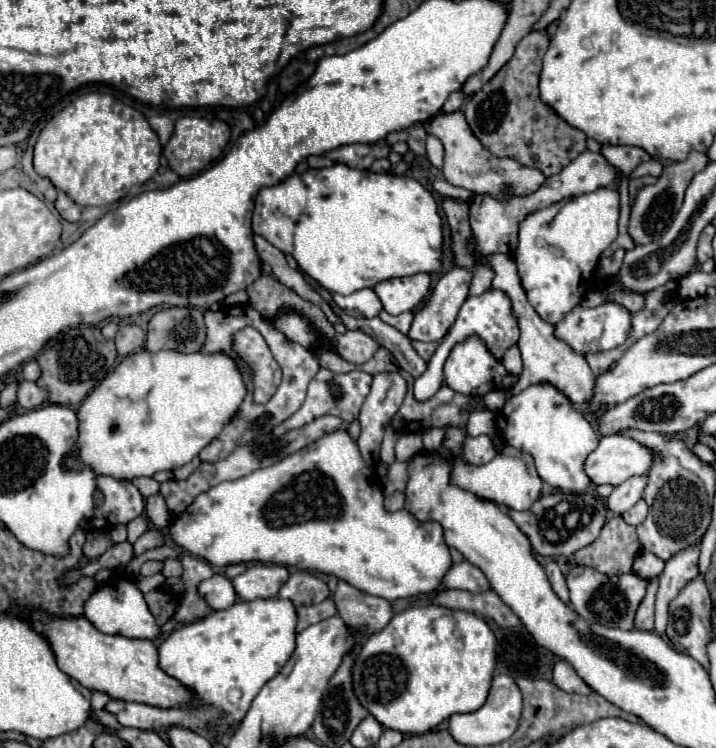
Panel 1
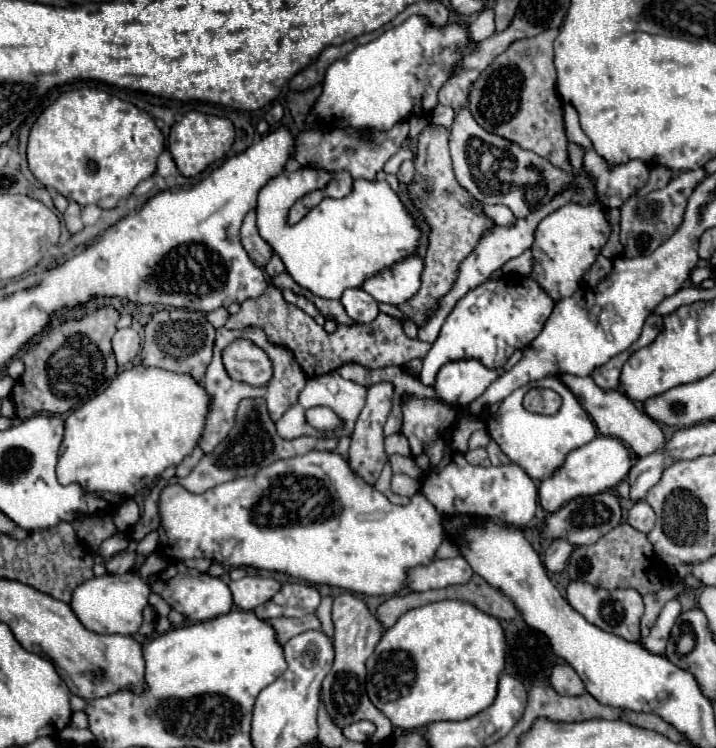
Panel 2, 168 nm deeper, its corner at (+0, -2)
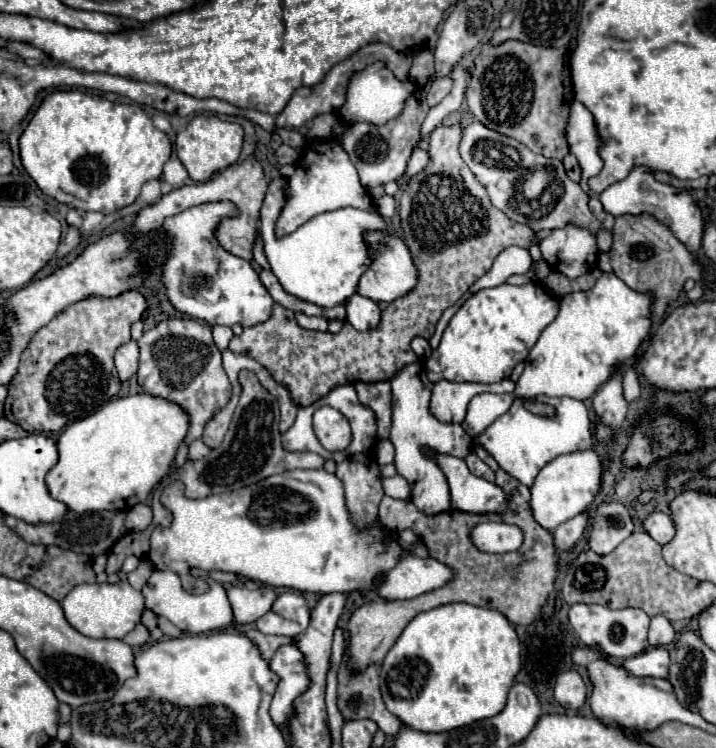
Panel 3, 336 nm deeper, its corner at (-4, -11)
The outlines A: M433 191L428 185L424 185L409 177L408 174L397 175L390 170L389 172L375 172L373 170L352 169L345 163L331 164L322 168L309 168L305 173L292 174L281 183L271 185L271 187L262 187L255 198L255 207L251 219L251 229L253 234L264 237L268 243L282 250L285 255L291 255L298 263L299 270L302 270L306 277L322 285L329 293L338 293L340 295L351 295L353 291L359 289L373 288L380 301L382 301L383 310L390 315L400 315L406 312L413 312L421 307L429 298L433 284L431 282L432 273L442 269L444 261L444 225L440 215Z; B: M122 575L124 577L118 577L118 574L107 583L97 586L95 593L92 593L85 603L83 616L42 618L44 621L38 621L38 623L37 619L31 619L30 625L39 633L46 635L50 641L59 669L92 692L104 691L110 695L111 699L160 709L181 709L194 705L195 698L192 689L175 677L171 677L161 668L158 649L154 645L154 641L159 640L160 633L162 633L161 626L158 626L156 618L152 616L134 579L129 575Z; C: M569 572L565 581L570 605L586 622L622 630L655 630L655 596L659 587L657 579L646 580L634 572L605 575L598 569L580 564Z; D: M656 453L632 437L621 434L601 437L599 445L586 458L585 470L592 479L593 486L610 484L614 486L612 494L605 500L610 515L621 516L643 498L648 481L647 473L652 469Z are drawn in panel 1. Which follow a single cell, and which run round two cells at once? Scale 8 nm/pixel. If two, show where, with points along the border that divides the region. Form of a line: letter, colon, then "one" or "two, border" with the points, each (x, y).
A: two, border (430, 275), (426, 272), (418, 272), (411, 276), (382, 280), (372, 287)
B: two, border (82, 616), (85, 616), (101, 632), (121, 634), (127, 638), (146, 638), (153, 642)
C: two, border (649, 580), (646, 585), (645, 594), (635, 610), (633, 618), (634, 627)
D: two, border (646, 475), (630, 476), (614, 486)

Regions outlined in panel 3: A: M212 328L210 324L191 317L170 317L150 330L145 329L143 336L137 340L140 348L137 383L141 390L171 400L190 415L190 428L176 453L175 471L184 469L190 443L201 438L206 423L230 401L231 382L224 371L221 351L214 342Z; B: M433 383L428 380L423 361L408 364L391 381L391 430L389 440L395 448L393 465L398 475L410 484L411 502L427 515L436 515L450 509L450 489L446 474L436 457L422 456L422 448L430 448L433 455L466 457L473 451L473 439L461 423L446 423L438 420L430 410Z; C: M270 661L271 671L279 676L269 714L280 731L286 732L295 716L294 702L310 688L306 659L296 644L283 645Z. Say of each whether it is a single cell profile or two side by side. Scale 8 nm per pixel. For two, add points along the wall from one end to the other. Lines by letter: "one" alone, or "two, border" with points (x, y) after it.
A: one
B: one
C: one

